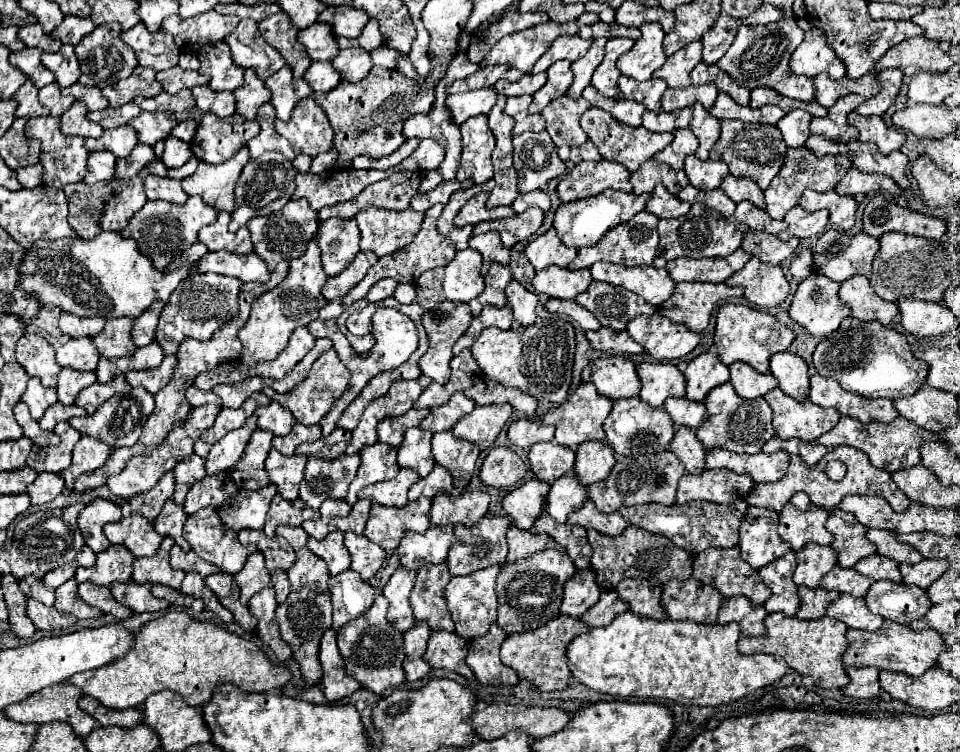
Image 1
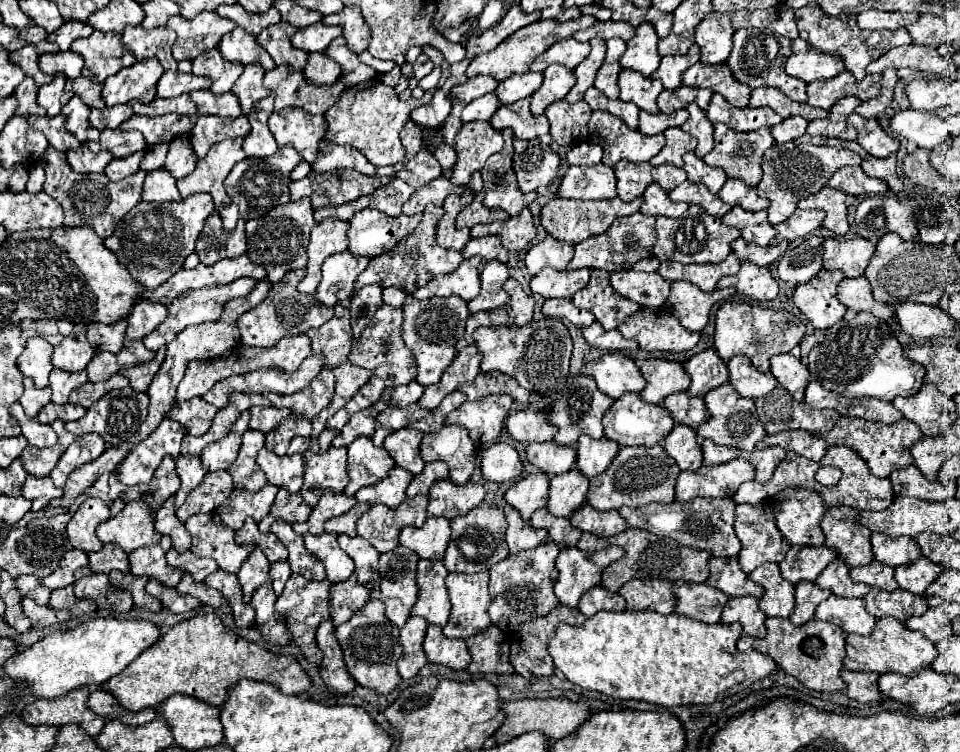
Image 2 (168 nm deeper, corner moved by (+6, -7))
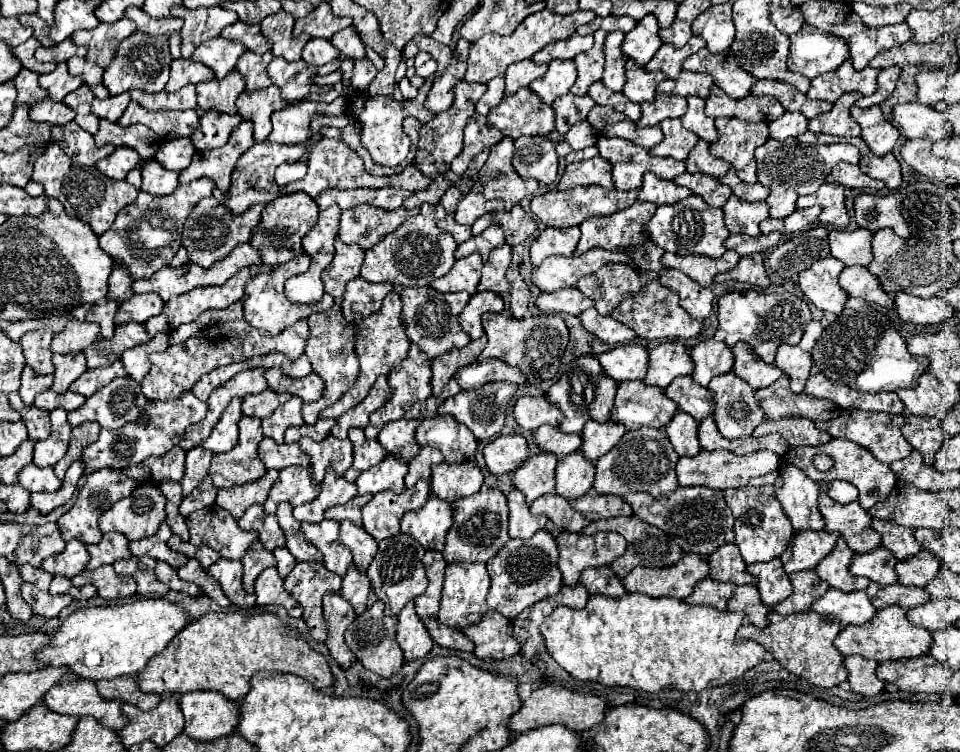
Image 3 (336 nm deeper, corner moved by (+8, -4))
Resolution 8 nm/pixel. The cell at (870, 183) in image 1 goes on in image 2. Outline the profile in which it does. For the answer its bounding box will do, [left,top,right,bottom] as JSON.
[828,166,888,196]

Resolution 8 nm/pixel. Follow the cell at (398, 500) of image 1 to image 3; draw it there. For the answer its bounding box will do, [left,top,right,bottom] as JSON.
[356,453,406,493]

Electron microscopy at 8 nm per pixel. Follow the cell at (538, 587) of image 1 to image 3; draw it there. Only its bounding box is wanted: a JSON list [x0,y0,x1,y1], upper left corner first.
[488,529,562,619]

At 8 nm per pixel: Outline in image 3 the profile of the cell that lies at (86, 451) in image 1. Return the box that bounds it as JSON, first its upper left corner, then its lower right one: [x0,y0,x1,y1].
[54,421,100,477]

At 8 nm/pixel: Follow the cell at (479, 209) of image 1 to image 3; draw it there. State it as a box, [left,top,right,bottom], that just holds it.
[456,181,504,225]

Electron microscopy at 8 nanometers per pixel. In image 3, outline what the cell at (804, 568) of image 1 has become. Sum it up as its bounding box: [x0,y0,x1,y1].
[780,529,840,573]

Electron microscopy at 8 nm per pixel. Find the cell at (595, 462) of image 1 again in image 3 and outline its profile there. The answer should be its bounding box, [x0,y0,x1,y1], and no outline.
[582,421,624,461]

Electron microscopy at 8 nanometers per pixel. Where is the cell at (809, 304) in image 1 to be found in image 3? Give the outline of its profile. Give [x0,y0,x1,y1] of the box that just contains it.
[798,255,848,315]

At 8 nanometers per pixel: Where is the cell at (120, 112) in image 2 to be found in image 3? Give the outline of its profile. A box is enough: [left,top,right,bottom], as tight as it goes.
[92,93,130,123]

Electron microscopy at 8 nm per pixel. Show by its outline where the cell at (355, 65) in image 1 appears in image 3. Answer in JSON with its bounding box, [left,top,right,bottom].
[330,27,366,59]

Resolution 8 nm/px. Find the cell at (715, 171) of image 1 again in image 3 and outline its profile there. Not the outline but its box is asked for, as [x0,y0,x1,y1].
[686,139,730,179]

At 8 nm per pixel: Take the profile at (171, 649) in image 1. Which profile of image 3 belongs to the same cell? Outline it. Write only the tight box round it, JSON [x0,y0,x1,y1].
[138,613,334,701]

